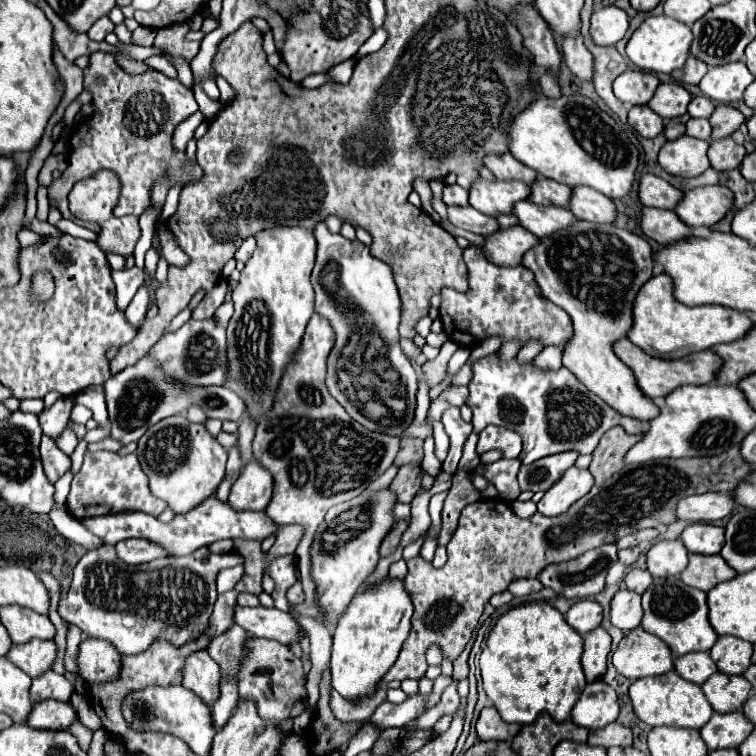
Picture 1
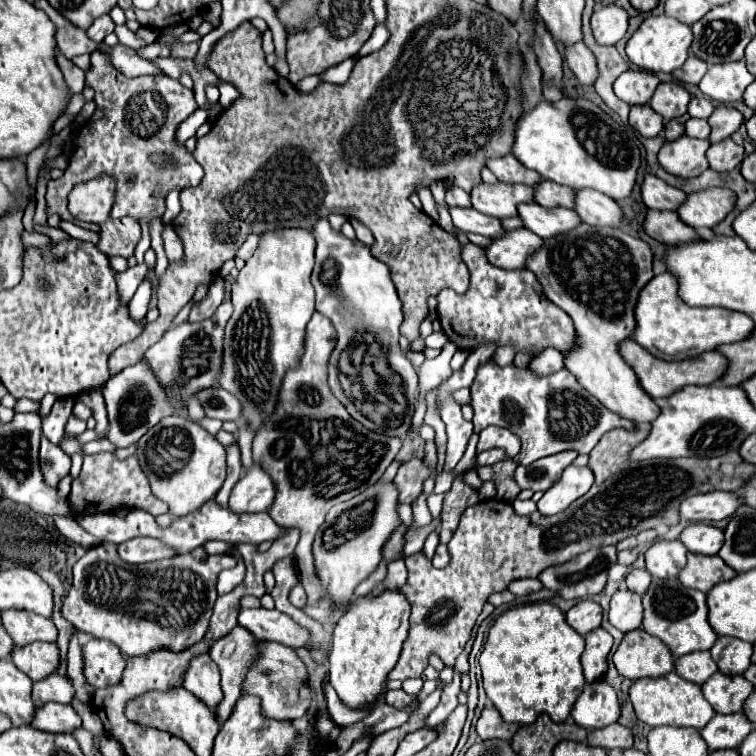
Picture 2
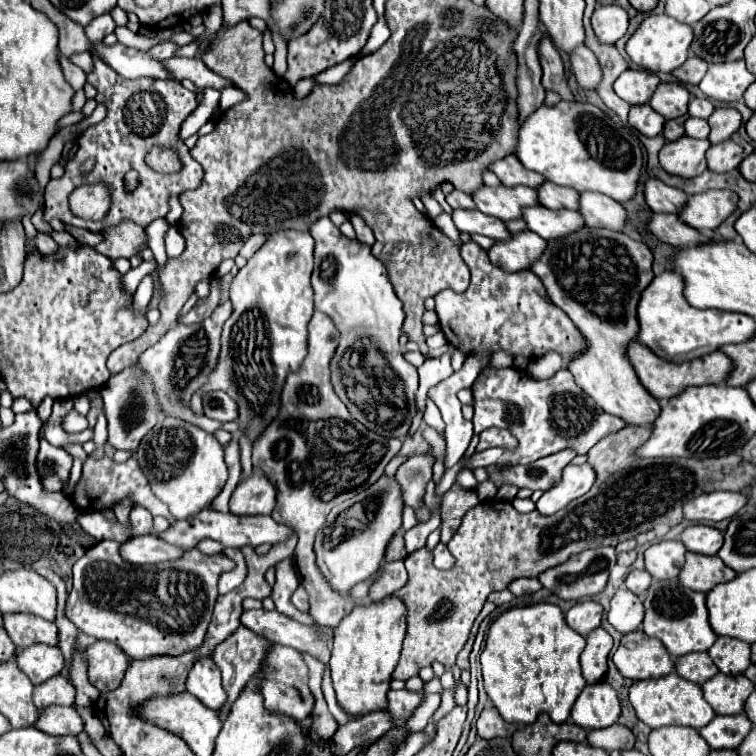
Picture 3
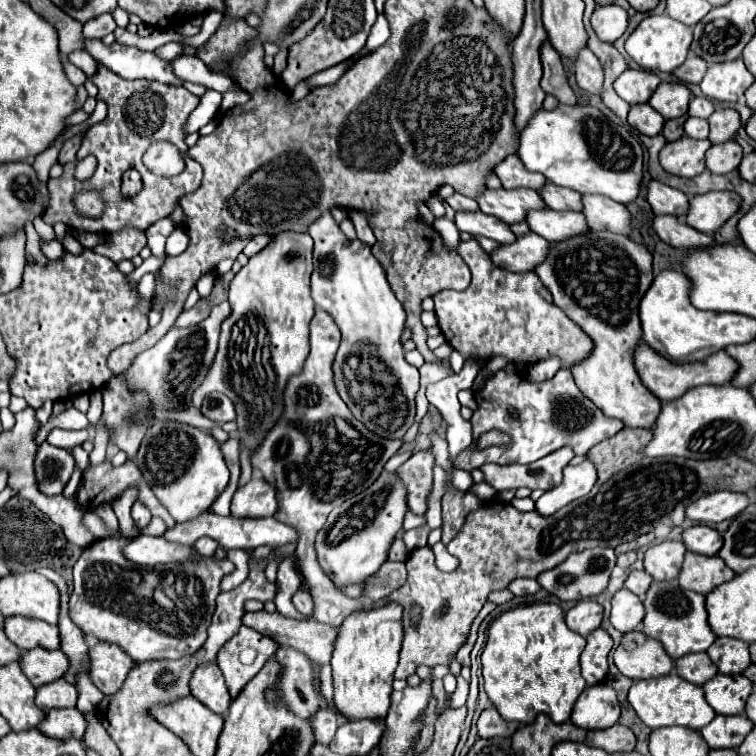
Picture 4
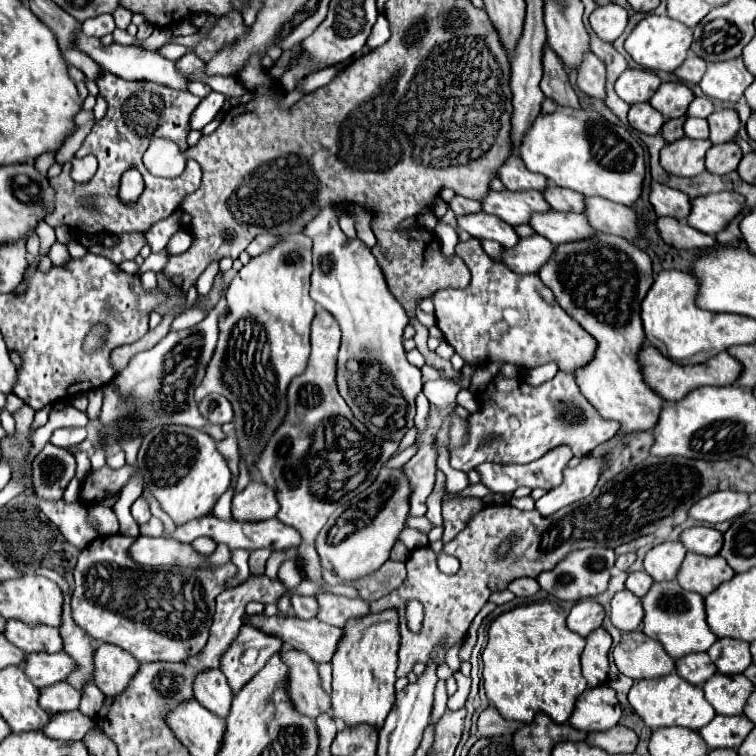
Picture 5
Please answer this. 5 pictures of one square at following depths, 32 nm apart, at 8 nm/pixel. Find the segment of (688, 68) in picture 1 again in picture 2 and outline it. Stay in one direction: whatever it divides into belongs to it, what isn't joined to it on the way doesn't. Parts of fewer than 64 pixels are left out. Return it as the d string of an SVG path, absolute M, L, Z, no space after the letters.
M690 54L688 64L684 64L684 68L678 68L676 72L672 72L672 76L682 84L698 84L702 80L702 76L706 74L706 70L708 70L706 62L696 58L694 54Z

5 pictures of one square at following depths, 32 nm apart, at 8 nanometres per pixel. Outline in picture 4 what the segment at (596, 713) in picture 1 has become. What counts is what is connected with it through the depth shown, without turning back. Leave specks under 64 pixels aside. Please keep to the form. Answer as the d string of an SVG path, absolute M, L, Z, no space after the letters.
M608 684L586 686L572 710L572 724L584 730L604 730L618 722L620 702L616 690Z

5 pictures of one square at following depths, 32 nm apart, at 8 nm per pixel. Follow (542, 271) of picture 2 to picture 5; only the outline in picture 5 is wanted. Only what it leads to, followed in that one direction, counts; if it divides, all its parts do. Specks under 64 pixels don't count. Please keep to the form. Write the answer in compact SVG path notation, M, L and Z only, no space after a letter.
M596 232L588 240L576 240L576 242L556 246L552 260L548 260L548 264L544 264L538 270L538 276L554 292L558 306L570 318L580 322L580 326L586 332L590 332L590 336L598 342L598 348L592 360L574 372L576 384L580 386L582 394L594 404L594 408L606 420L618 420L622 424L618 434L634 432L634 430L652 430L658 422L658 414L664 406L664 400L644 384L640 366L636 360L636 352L646 340L644 330L642 330L642 320L640 320L640 302L644 300L646 292L650 290L654 282L650 256L644 250L640 250L636 244L632 244L630 240L624 240L622 236Z

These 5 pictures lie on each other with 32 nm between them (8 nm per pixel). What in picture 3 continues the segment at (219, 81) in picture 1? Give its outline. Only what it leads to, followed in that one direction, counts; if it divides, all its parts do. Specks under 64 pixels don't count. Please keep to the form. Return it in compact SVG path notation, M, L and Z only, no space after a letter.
M235 86L226 87L220 92L221 98L219 106L222 108L221 111L223 112L246 99L246 95Z

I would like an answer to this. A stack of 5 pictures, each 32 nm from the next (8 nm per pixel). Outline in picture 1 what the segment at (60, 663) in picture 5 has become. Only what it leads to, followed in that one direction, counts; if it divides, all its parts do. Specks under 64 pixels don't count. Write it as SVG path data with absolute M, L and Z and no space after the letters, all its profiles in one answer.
M30 640L28 644L12 644L6 658L22 668L30 678L36 678L42 672L50 670L56 658L56 644L52 640Z

